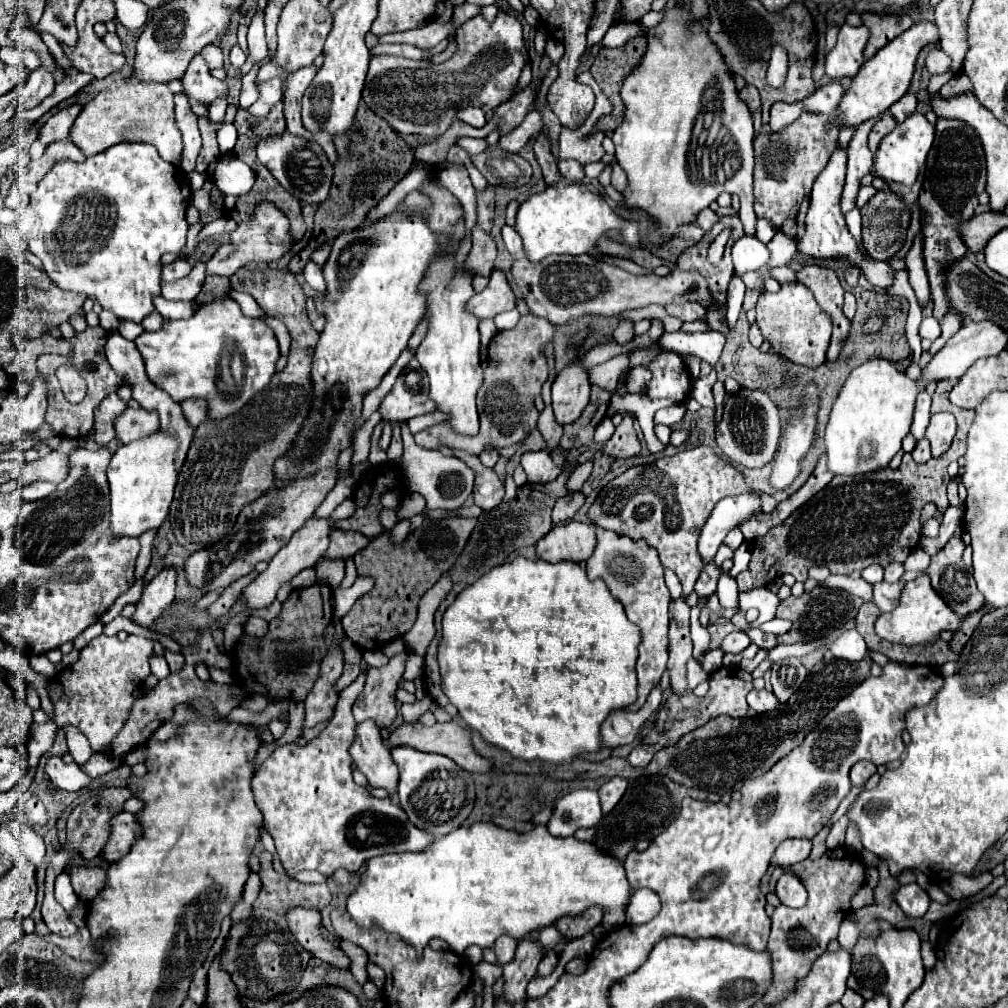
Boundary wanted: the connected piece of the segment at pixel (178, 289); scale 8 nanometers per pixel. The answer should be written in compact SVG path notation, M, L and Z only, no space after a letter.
M197 263L191 273L183 279L177 279L177 281L171 281L171 283L161 283L161 295L165 299L173 299L173 301L191 301L197 297L197 293L201 291L201 285L205 281L205 265L203 263Z

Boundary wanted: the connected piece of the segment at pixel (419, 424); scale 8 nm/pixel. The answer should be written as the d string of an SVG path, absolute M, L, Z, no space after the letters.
M437 413L435 417L433 417L433 415L429 415L429 417L421 415L421 417L415 417L415 419L409 419L409 421L407 421L407 425L409 425L409 431L415 435L415 433L419 433L419 431L427 429L429 425L435 425L437 421L441 421L441 415L439 415L439 413Z

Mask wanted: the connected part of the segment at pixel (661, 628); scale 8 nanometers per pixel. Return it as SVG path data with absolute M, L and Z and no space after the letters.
M597 527L597 547L595 553L587 559L587 575L589 579L601 577L613 597L621 601L625 607L627 619L641 629L641 645L639 645L639 659L637 659L637 679L639 679L639 701L631 705L631 709L639 709L651 687L661 679L667 667L667 627L669 627L669 603L671 595L663 581L663 565L657 557L657 551L647 547L645 541L633 541L625 535L607 531Z

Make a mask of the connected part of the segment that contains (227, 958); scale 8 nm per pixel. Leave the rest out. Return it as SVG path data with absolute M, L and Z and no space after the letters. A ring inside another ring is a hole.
M267 851L259 855L259 861L261 861L259 869L261 891L257 901L253 903L253 915L231 927L225 939L225 947L221 951L221 969L225 969L231 975L231 981L235 983L239 995L253 1001L255 999L267 1001L291 993L301 981L301 973L307 969L307 963L311 959L311 953L305 951L287 929L287 923L283 919L285 911L291 907L323 909L325 905L329 905L331 893L327 889L327 883L321 885L301 883L285 873L275 873L271 865L271 853ZM275 937L279 937L279 941L285 941L285 945L277 943Z

